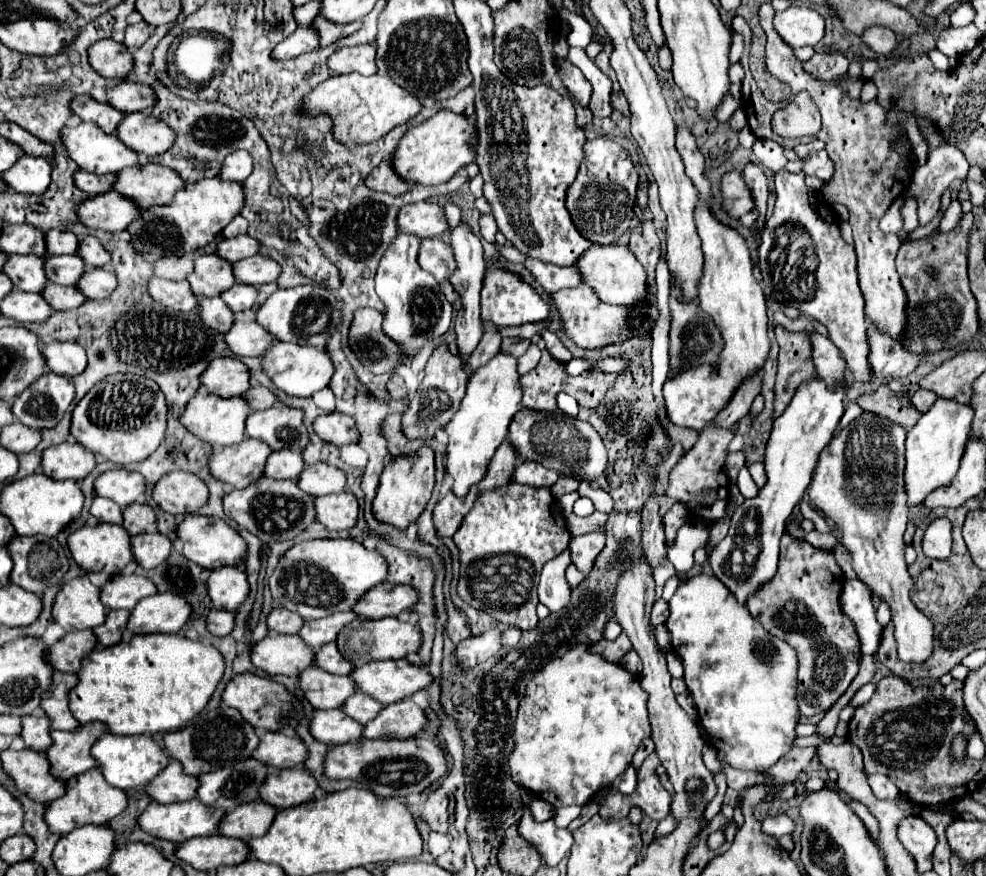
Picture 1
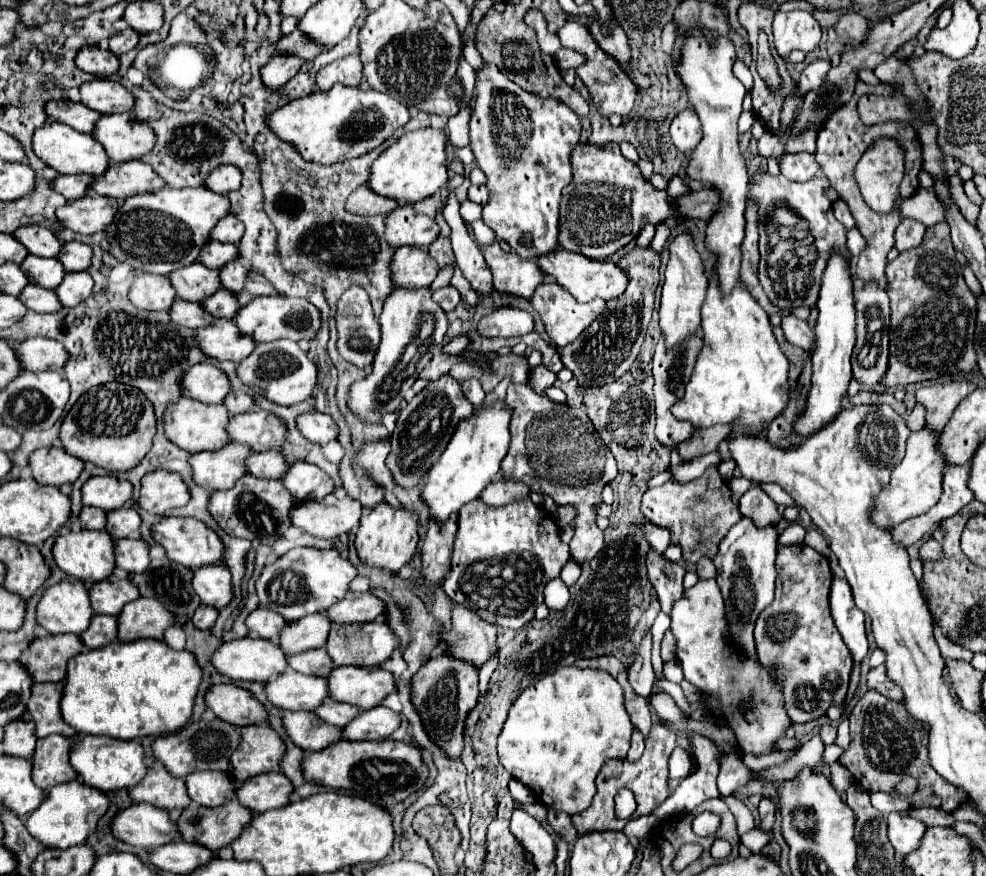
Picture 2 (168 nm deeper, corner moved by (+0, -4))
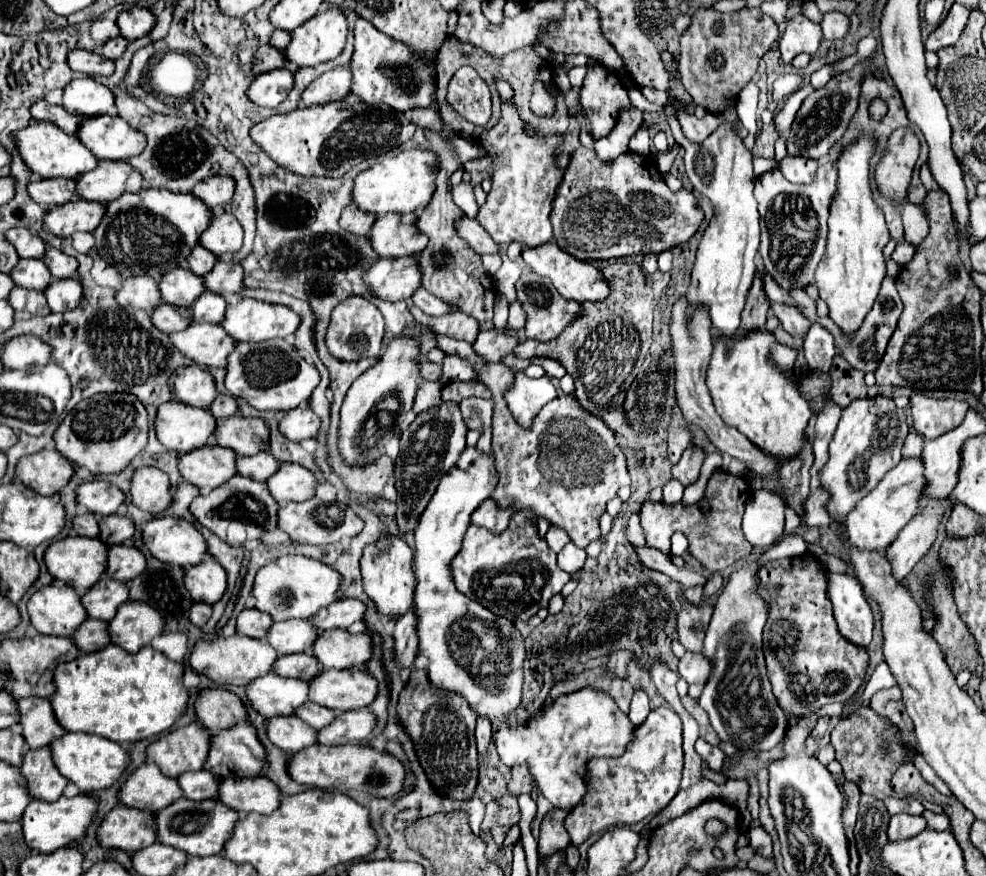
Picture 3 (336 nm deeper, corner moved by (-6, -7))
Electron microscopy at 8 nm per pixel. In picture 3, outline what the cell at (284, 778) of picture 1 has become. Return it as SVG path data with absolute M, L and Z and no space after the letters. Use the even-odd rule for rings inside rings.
M226 778L220 786L220 802L236 812L272 814L280 806L280 788L268 778Z

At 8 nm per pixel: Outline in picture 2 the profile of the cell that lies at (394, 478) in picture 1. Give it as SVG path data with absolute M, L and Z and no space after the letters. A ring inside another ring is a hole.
M380 503L368 515L362 515L360 527L356 531L354 547L358 551L360 561L366 567L376 567L376 569L386 569L390 573L398 573L404 565L408 565L412 561L412 557L416 553L418 517L406 507L396 509L390 503Z

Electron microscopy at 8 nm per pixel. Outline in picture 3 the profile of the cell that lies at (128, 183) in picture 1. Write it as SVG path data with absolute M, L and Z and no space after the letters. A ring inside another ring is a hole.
M98 162L98 168L76 178L78 196L90 202L112 202L124 192L142 190L142 174L128 162Z

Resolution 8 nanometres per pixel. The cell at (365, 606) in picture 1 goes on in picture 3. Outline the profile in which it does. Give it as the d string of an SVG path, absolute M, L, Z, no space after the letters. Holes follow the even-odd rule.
M342 598L314 614L312 624L318 630L330 630L330 628L350 628L352 624L358 624L364 620L366 604L356 598Z

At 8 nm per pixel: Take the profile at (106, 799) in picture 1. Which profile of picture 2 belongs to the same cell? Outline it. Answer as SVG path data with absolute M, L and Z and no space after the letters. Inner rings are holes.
M78 779L60 783L44 793L44 801L38 809L34 809L26 819L28 833L42 843L44 847L66 849L72 845L80 845L88 839L88 835L96 829L98 819L108 811L108 797L94 787L80 783Z

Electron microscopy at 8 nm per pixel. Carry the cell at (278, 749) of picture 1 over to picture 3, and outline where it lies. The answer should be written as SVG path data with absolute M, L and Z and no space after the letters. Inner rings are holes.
M238 724L212 736L212 748L204 770L212 770L216 776L224 776L226 768L236 776L260 776L264 766L266 748L258 740L254 726Z

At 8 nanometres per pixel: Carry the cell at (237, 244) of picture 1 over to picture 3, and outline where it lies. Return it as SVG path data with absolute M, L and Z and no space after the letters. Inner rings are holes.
M196 246L192 250L192 254L190 254L190 270L194 274L200 274L200 276L204 276L206 272L210 272L216 262L218 262L218 256L214 256L204 246Z

